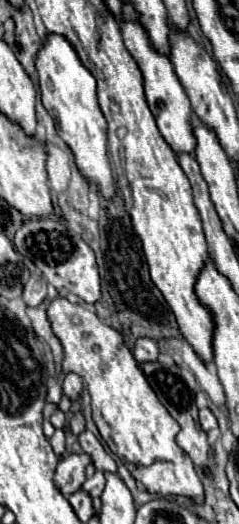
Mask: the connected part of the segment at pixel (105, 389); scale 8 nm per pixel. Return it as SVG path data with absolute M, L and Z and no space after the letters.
M61 295L51 301L47 315L53 333L61 339L65 349L62 372L58 382L47 390L47 401L55 404L60 402L63 395L63 377L67 373L73 372L83 377L87 391L91 395L93 421L109 449L127 465L129 473L139 483L143 483L149 493L179 495L201 505L205 501L203 483L197 477L193 461L189 459L189 455L185 455L185 451L181 451L181 447L175 441L179 433L179 423L159 403L145 375L137 367L137 361L133 359L131 351L123 345L121 333L101 323L93 309L85 305L75 305Z

